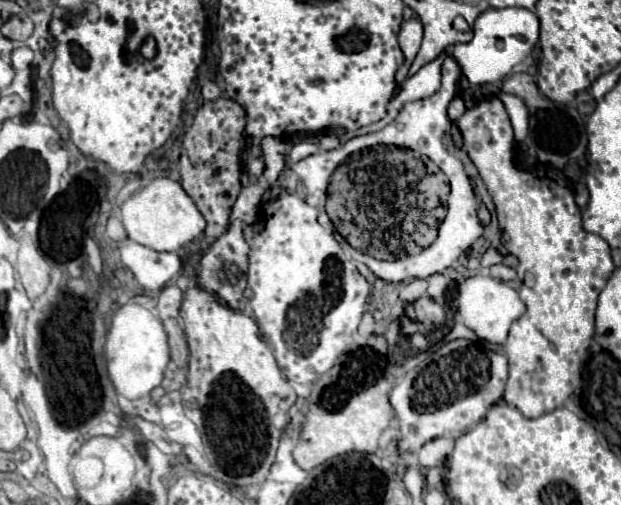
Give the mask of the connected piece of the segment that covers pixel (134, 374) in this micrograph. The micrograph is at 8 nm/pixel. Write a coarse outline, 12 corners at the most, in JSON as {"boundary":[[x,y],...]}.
{"boundary":[[134,302],[114,312],[108,374],[128,400],[160,386],[162,322]]}

